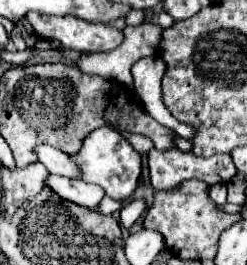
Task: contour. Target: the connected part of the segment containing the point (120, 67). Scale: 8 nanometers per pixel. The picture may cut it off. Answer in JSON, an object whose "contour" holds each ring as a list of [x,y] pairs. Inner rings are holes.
{"contour":[[[141,23],[137,27],[125,27],[123,35],[125,39],[117,49],[109,53],[89,53],[81,57],[77,65],[85,73],[97,73],[101,77],[109,77],[133,91],[131,65],[157,51],[157,43],[161,39],[161,27],[153,23]]]}

